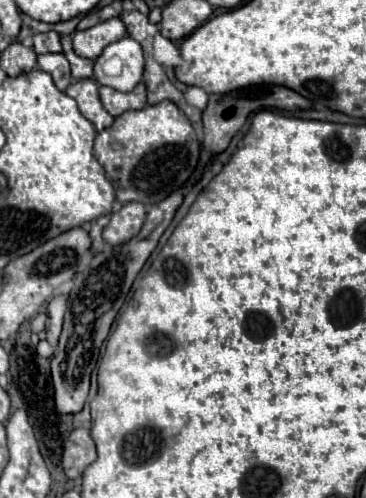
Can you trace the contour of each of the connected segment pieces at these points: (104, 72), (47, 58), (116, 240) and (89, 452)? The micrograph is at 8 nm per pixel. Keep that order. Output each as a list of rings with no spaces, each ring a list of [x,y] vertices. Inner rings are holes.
[[[124,37],[110,43],[96,59],[94,79],[100,85],[108,85],[116,91],[132,91],[144,75],[144,51],[132,37]],[[116,57],[116,61],[110,61]]]
[[[46,53],[46,55],[38,55],[38,65],[42,71],[50,73],[56,87],[60,91],[66,91],[68,85],[72,83],[72,75],[70,75],[70,63],[64,57],[64,53]]]
[[[126,203],[116,211],[104,229],[104,241],[110,245],[120,245],[138,235],[146,217],[146,207],[142,203]]]
[[[74,429],[64,441],[62,453],[62,469],[66,477],[76,479],[84,473],[84,469],[96,461],[96,447],[90,437],[90,429]]]

